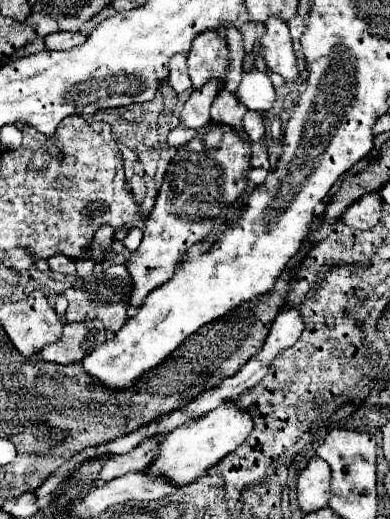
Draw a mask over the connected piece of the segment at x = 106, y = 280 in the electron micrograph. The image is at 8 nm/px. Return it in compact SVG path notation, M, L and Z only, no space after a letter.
M114 263L108 269L90 275L84 279L84 289L66 289L64 297L68 299L68 321L86 321L86 319L100 319L106 329L118 331L124 321L128 319L128 307L130 307L130 295L132 295L132 279L128 273L128 267L124 263Z

